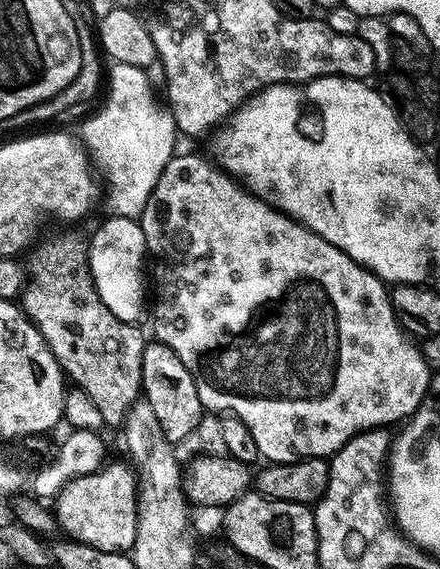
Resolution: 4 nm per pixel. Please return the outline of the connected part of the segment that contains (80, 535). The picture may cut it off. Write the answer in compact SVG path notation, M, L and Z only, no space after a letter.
M123 462L104 465L93 474L73 479L54 497L53 513L58 529L68 539L92 545L101 552L124 553L132 549L139 523L137 475Z

